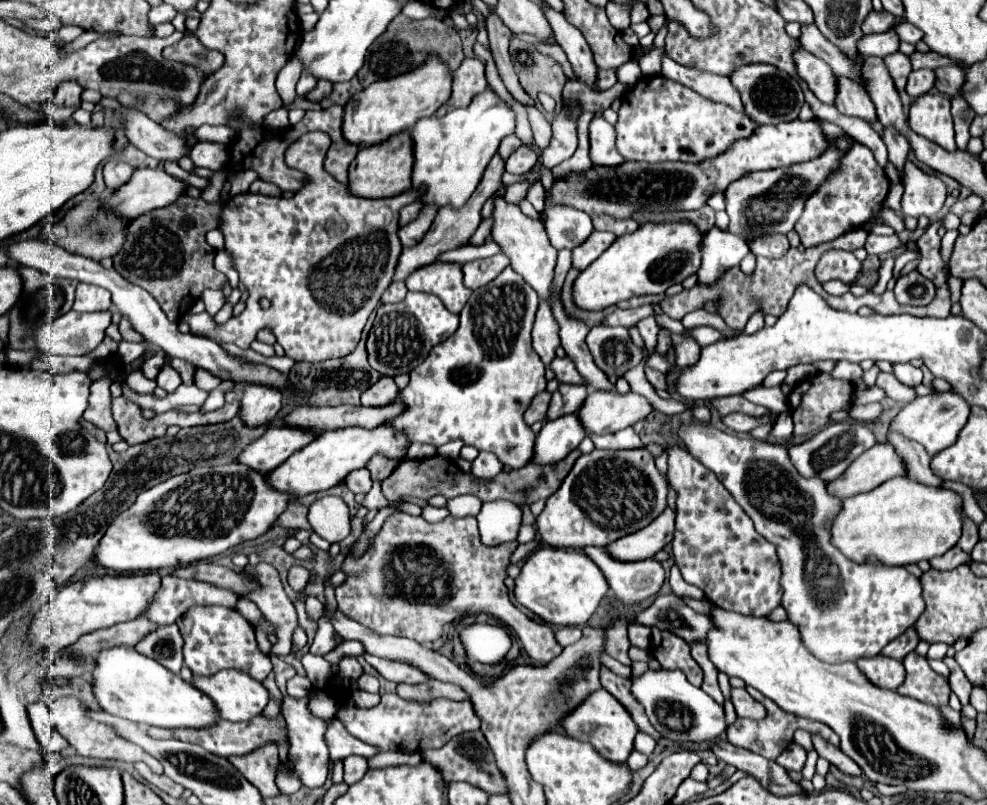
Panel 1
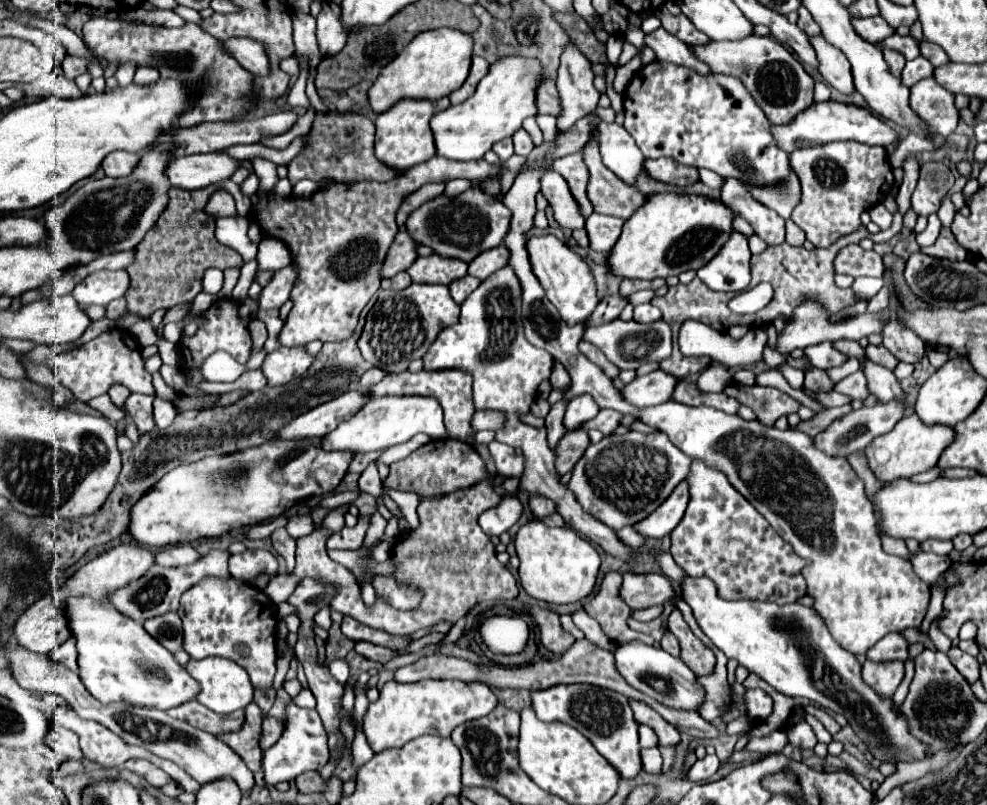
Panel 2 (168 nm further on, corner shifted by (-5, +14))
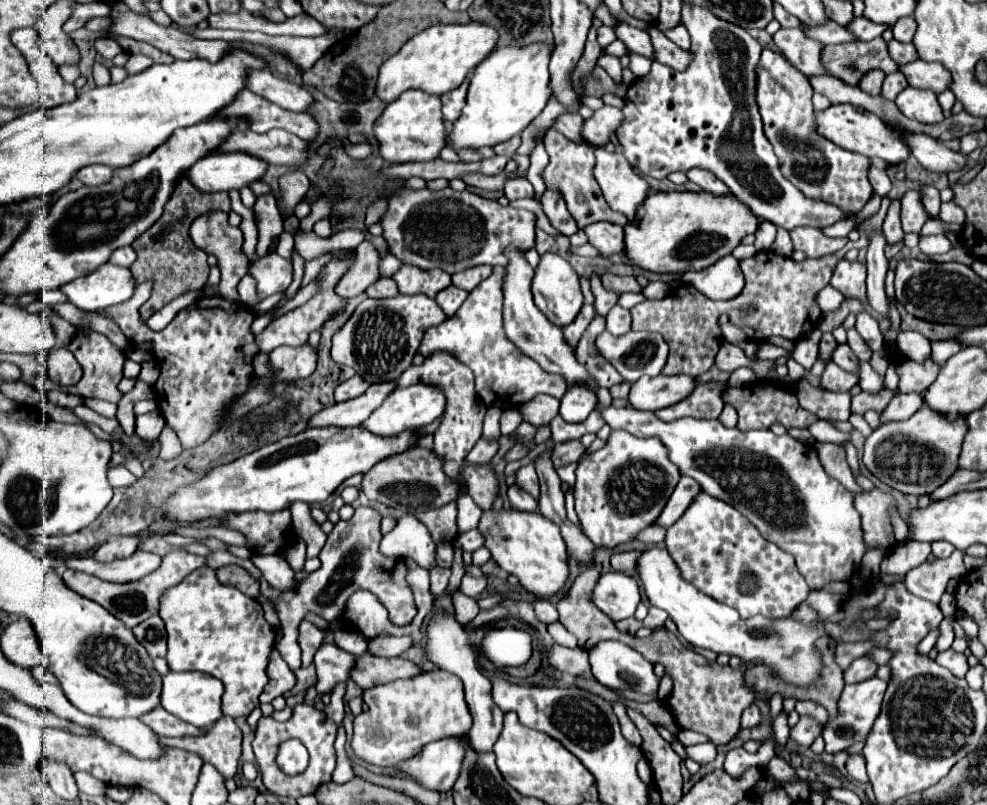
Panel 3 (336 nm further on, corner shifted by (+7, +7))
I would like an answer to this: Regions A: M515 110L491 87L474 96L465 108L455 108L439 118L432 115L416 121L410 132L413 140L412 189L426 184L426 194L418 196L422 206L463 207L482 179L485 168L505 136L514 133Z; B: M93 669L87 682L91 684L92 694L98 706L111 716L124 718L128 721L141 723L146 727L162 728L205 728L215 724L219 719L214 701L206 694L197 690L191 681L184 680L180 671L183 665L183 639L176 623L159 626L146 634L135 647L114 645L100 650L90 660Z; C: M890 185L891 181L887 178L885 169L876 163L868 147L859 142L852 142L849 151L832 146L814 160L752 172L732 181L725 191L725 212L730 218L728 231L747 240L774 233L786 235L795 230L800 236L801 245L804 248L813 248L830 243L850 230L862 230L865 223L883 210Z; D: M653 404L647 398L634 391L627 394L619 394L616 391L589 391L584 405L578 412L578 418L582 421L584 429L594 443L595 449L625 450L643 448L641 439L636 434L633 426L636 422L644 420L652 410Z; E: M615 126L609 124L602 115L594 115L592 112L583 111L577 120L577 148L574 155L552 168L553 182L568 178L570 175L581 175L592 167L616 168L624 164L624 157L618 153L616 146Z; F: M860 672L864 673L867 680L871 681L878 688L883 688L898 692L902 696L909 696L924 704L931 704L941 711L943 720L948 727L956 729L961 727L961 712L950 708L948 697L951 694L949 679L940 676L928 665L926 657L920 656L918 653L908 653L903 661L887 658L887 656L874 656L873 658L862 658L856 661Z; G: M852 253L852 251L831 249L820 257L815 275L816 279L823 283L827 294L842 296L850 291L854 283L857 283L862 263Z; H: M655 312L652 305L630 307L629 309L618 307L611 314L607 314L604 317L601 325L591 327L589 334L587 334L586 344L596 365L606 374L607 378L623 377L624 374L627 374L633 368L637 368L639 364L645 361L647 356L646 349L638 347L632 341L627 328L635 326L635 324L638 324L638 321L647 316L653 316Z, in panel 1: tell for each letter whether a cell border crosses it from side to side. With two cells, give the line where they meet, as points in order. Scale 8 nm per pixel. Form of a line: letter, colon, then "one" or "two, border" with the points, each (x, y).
A: one
B: two, border (135, 647), (139, 653), (152, 657), (169, 671), (179, 674)
C: two, border (845, 151), (838, 161), (838, 165), (804, 201), (803, 209), (793, 229)
D: two, border (632, 427), (624, 427), (606, 433), (590, 432), (588, 434)
E: two, border (594, 115), (588, 125), (588, 155), (593, 166)
F: two, border (903, 661), (905, 676), (903, 681), (894, 690)
G: two, border (823, 283), (829, 279), (838, 279), (850, 286)
H: two, border (601, 325), (622, 325), (626, 329)

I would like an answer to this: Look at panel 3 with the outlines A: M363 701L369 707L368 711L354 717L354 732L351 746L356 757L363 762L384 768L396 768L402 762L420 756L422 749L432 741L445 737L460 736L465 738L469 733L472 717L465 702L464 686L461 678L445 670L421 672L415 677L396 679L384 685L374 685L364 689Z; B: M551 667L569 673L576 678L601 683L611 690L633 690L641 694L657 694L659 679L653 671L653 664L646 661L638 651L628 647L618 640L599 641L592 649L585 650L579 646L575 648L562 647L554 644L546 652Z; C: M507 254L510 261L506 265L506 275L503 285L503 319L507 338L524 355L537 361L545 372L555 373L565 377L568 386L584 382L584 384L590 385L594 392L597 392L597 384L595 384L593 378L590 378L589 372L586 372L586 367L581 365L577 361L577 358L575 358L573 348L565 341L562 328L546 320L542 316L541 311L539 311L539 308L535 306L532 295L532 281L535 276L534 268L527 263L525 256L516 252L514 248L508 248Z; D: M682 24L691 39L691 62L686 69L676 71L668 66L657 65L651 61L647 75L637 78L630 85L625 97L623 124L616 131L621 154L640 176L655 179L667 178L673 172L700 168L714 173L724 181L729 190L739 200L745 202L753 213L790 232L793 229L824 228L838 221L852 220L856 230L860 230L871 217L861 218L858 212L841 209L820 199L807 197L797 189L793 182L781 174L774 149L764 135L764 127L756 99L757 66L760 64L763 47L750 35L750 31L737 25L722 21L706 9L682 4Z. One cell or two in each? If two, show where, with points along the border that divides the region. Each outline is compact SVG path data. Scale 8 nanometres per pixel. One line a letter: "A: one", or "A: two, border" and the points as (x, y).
A: one
B: two, border (588, 650), (587, 661), (589, 671), (594, 679)
C: one
D: one

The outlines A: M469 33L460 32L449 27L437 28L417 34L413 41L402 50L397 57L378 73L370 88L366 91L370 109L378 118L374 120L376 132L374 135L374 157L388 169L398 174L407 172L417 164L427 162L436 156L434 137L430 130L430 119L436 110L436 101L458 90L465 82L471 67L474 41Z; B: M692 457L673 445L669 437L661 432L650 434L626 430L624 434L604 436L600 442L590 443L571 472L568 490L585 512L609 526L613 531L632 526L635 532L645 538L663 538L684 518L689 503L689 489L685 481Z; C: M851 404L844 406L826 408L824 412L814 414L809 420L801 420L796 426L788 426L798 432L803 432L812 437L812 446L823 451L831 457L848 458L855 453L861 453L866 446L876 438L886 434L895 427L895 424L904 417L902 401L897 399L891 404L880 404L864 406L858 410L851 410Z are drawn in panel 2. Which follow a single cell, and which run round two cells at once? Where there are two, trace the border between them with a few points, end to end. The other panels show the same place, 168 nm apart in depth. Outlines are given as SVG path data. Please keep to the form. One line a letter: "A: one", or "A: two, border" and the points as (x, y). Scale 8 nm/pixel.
A: two, border (434, 104), (429, 100), (407, 98), (399, 100), (389, 109), (377, 114)
B: two, border (684, 481), (656, 509), (632, 527)
C: two, border (850, 409), (847, 413), (836, 417), (821, 431), (811, 436)

